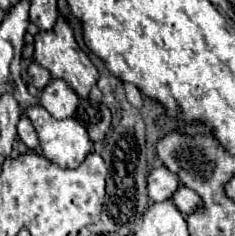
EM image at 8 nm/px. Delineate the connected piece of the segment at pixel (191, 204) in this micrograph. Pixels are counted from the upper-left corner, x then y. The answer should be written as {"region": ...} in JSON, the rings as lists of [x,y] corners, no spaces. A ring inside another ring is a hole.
{"region":[[[185,185],[179,187],[179,191],[171,197],[171,201],[175,203],[175,207],[177,207],[183,215],[191,215],[191,213],[203,209],[203,201],[201,201],[201,197],[199,197],[195,191],[187,189]]]}

